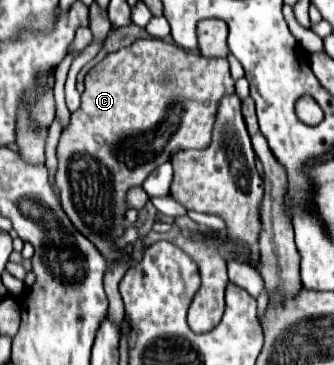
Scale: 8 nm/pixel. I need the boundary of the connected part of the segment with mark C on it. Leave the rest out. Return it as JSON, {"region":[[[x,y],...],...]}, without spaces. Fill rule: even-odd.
{"region":[[[137,39],[131,47],[109,53],[87,73],[81,107],[71,113],[71,121],[59,137],[59,165],[55,171],[55,183],[59,187],[61,207],[69,215],[73,225],[101,251],[101,255],[111,261],[105,273],[105,293],[109,299],[109,317],[117,325],[121,325],[125,313],[123,299],[119,295],[119,281],[131,267],[129,261],[117,261],[127,255],[121,247],[117,247],[117,239],[123,237],[125,225],[129,225],[129,221],[125,219],[127,191],[139,187],[151,171],[169,161],[177,151],[209,147],[213,123],[217,117],[217,103],[221,103],[225,95],[233,93],[235,81],[229,73],[227,59],[207,59],[199,53],[189,53],[161,39]]]}

